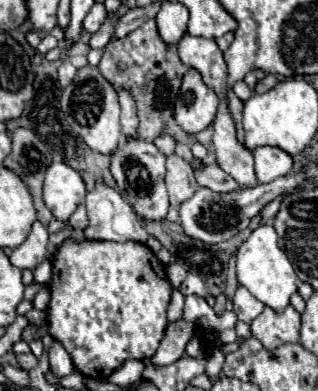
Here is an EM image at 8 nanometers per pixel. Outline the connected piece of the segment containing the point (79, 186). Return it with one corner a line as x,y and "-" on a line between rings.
50,164
44,180
44,202
58,220
68,220
84,202
84,196
84,180
74,168
68,164

